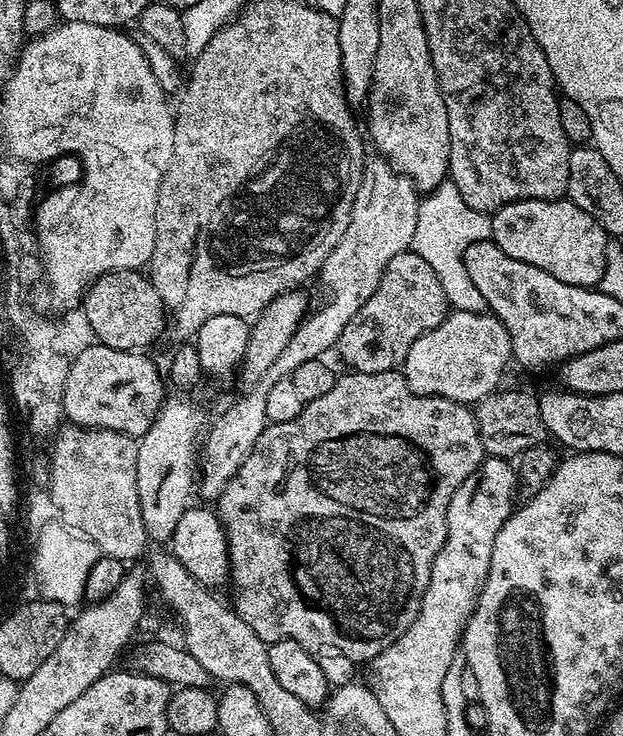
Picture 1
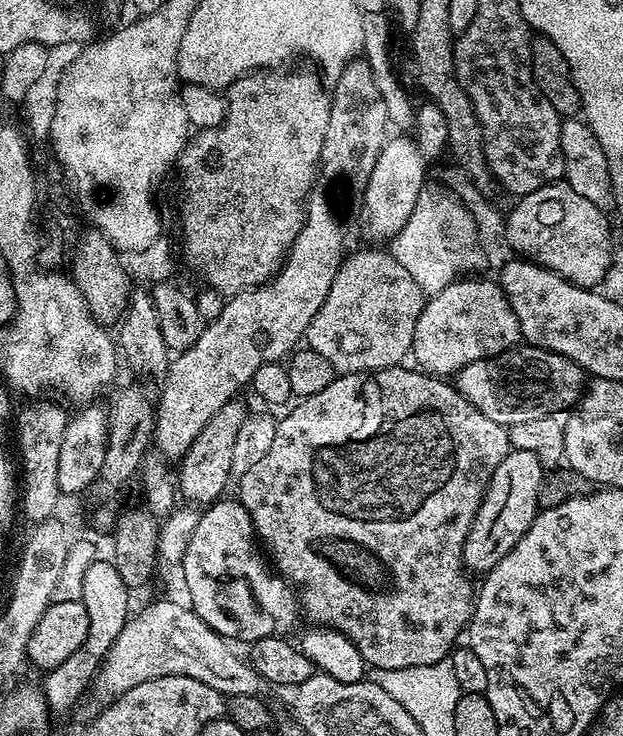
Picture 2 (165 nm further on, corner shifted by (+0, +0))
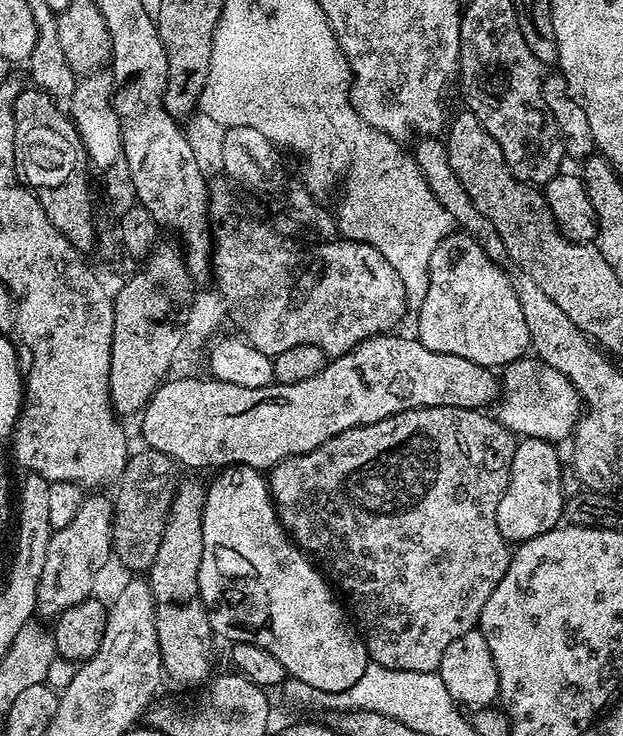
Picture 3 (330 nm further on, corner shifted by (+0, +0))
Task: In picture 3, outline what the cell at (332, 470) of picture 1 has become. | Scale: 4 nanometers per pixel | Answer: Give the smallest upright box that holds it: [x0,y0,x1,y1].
[267,406,518,672]

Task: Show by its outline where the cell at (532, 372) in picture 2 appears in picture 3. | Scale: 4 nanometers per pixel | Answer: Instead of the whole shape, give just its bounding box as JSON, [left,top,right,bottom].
[140,334,498,470]

